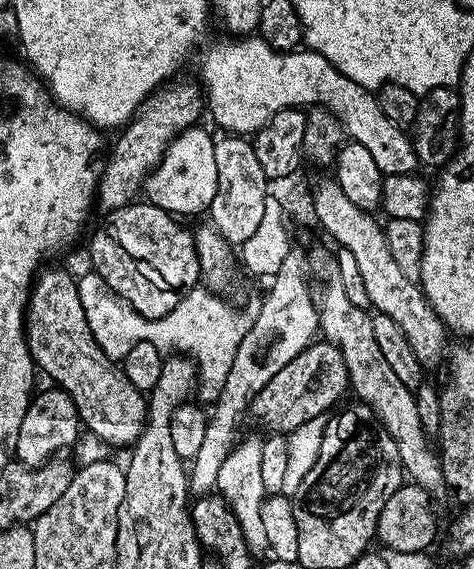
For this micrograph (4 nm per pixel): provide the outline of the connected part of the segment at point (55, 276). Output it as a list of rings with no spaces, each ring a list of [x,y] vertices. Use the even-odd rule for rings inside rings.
[[[52,264],[39,271],[35,283],[31,287],[30,302],[26,313],[26,343],[34,360],[35,367],[52,380],[59,389],[65,391],[77,408],[81,425],[106,443],[107,447],[133,447],[146,426],[147,408],[149,406],[145,393],[130,380],[121,365],[110,359],[92,336],[84,313],[84,306],[80,301],[77,279],[68,271]]]

